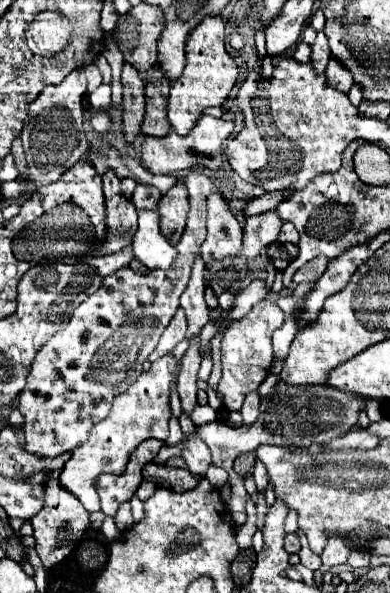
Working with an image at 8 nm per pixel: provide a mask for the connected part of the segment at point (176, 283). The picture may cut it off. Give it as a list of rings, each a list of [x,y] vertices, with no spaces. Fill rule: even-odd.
[[[192,169],[186,177],[186,187],[190,197],[190,213],[184,235],[176,245],[178,255],[174,259],[174,265],[166,271],[154,269],[148,275],[134,273],[130,267],[118,269],[116,273],[108,275],[102,287],[76,307],[74,315],[70,317],[70,323],[62,331],[54,333],[36,353],[30,375],[26,379],[26,387],[20,393],[18,401],[18,409],[24,415],[26,451],[42,457],[56,457],[60,453],[72,451],[74,447],[82,445],[82,441],[86,441],[86,437],[90,435],[92,427],[98,421],[102,421],[106,413],[110,413],[112,399],[122,391],[126,391],[130,383],[136,381],[138,375],[142,373],[142,363],[154,351],[164,327],[170,323],[170,319],[178,309],[178,299],[188,285],[194,257],[200,251],[200,243],[206,239],[206,197],[214,191],[214,183],[202,171]]]

